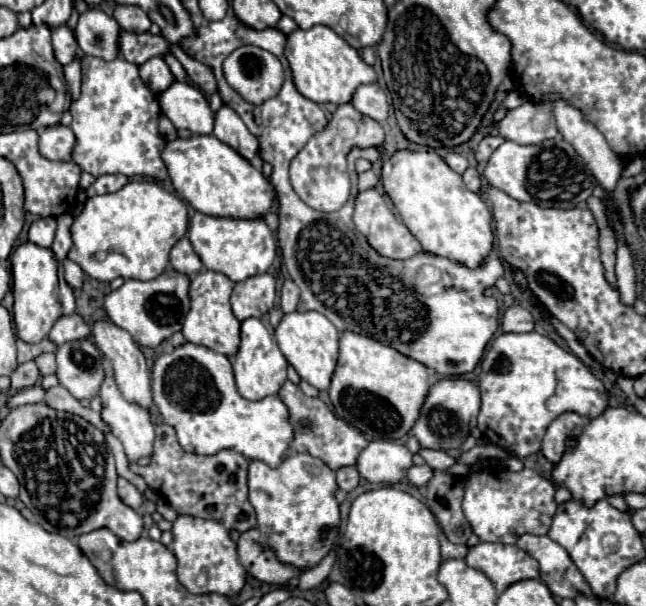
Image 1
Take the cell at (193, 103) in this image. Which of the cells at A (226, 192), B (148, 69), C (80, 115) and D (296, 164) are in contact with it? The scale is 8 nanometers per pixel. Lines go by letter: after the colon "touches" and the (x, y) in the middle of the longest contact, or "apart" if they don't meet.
A: touches (201, 134)
B: touches (166, 88)
C: touches (158, 103)
D: apart

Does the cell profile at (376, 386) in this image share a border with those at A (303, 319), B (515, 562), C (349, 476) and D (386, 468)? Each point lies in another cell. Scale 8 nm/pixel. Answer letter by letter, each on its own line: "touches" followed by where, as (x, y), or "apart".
A: touches (336, 362)
B: apart
C: apart
D: touches (387, 438)

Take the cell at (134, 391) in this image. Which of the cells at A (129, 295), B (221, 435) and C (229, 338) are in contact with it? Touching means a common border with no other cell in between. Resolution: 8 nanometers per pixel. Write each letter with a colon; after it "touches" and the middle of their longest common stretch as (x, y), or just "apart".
A: touches (126, 331)
B: touches (152, 393)
C: apart

